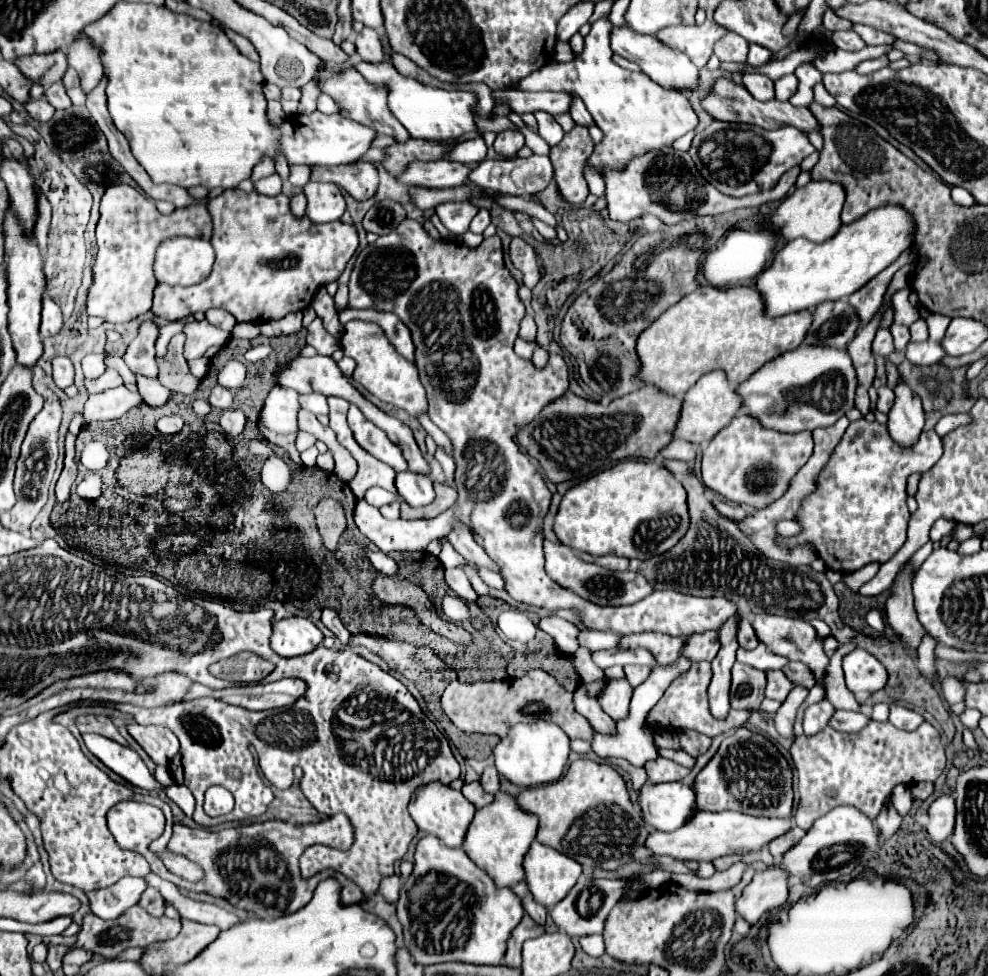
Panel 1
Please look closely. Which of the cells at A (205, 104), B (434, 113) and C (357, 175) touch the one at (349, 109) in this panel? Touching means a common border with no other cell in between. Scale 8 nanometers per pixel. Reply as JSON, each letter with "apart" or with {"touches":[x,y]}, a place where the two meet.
{"A":{"touches":[360,122]},"B":{"touches":[387,98]},"C":"apart"}

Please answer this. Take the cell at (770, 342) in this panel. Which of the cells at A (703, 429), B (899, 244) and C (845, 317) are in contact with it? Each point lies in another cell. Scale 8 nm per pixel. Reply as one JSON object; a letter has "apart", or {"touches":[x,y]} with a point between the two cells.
{"A":{"touches":[709,372]},"B":{"touches":[775,316]},"C":{"touches":[809,327]}}

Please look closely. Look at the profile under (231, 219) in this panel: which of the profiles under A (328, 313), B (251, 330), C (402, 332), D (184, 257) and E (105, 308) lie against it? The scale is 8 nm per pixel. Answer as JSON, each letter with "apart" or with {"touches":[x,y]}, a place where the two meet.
{"A":{"touches":[315,293]},"B":{"touches":[248,321]},"C":"apart","D":{"touches":[198,282]},"E":{"touches":[212,222]}}

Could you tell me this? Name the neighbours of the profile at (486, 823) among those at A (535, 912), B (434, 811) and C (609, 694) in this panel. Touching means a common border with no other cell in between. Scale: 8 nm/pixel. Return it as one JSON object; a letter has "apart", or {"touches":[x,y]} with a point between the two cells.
{"A":{"touches":[517,882]},"B":{"touches":[468,828]},"C":"apart"}

